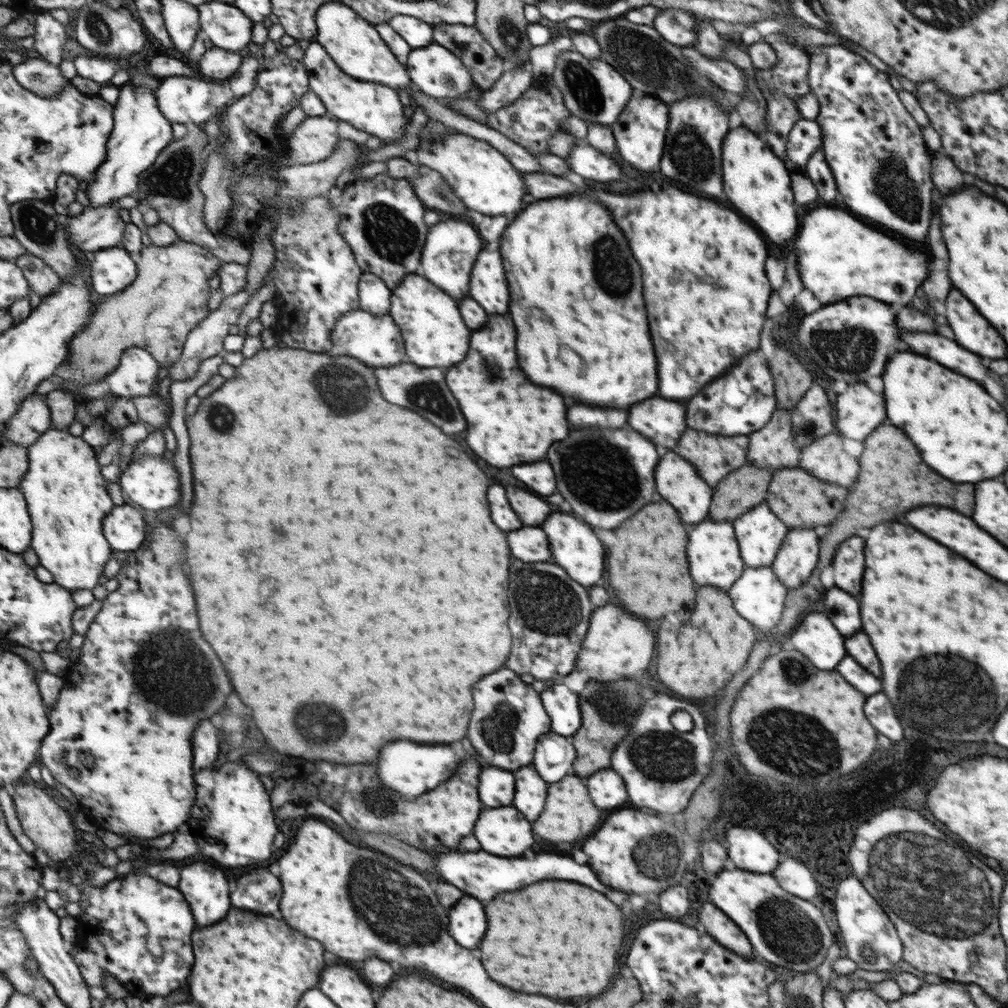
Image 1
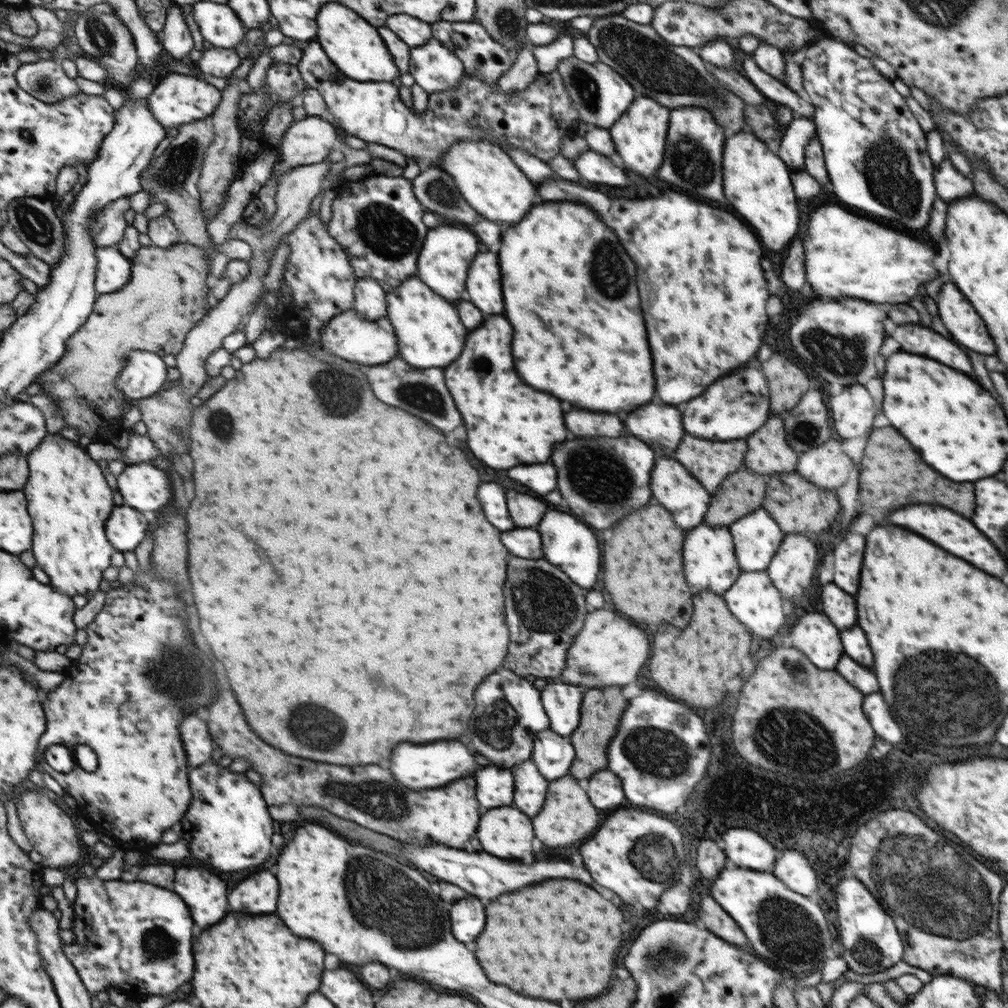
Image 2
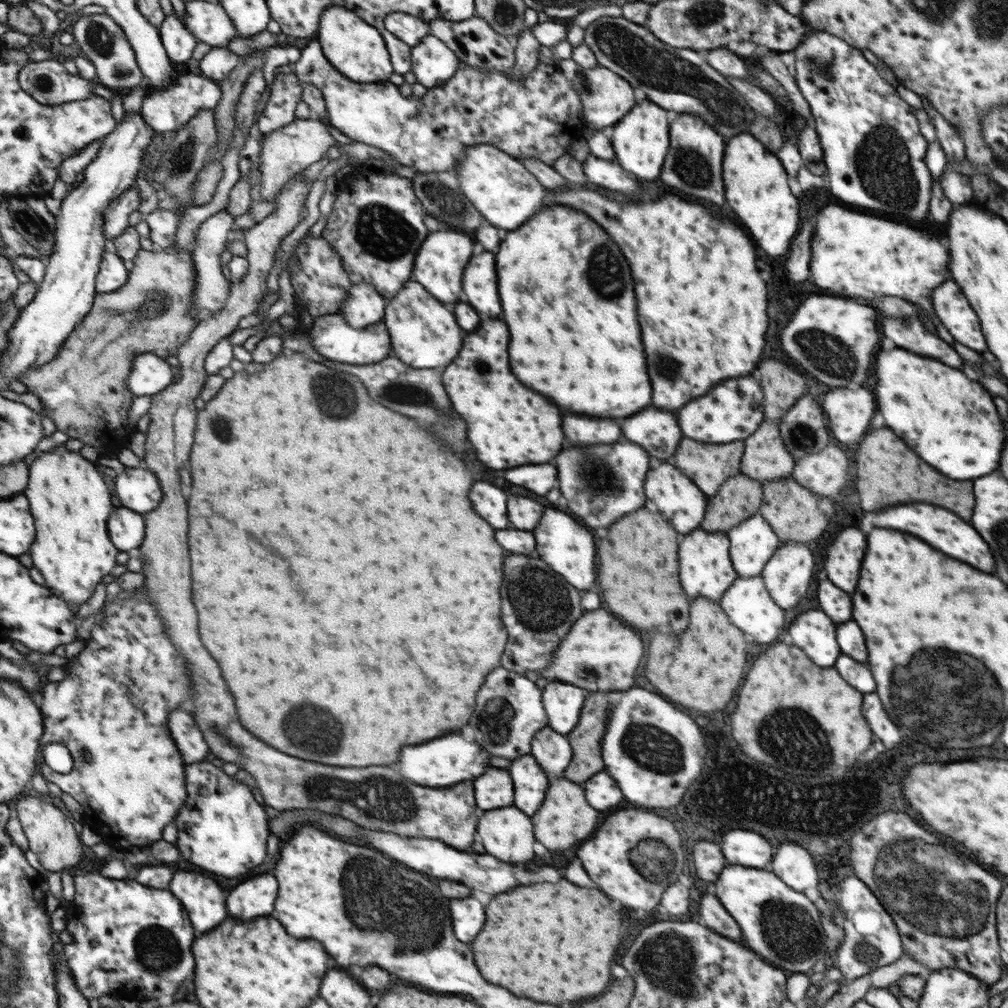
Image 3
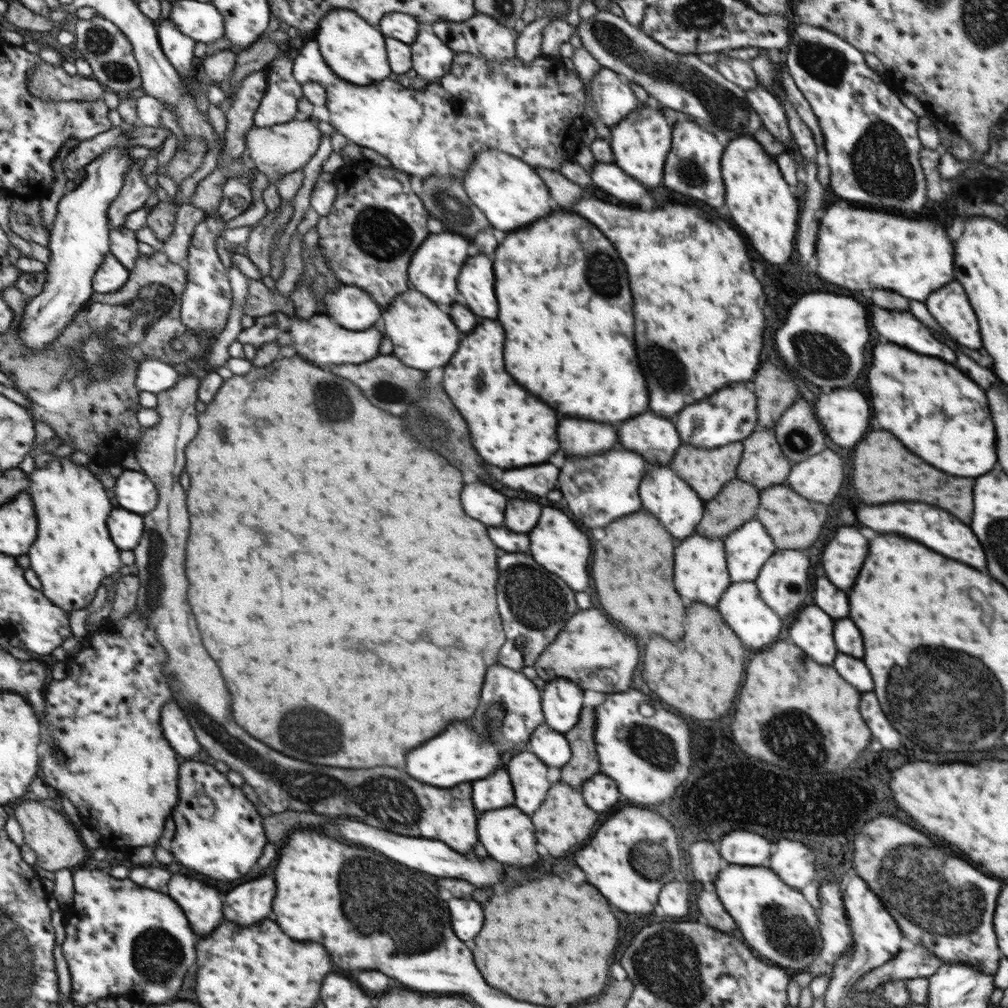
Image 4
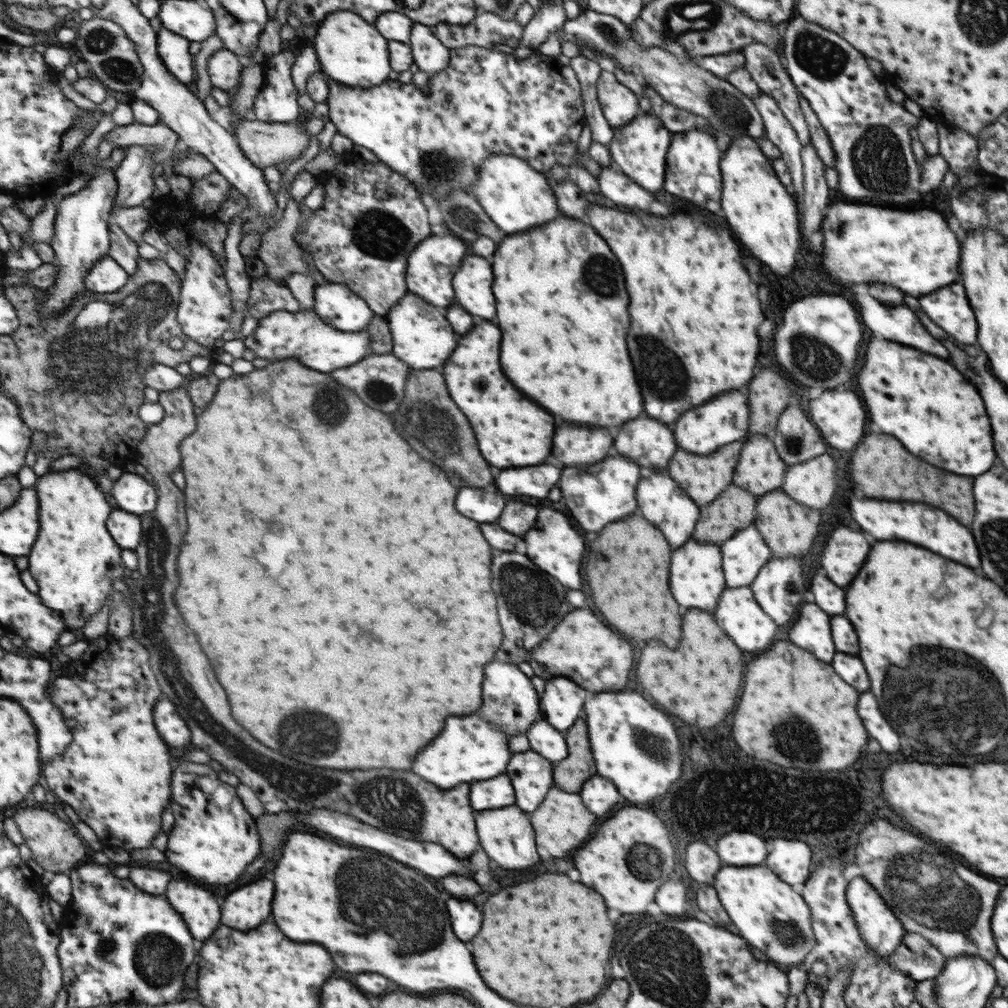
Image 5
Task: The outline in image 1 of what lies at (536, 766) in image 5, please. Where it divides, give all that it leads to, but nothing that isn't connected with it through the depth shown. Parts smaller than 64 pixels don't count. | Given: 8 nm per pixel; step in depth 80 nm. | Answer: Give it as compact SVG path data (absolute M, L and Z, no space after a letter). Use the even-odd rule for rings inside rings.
M532 763L526 764L523 768L515 771L515 780L519 780L519 792L515 792L515 808L527 816L527 820L535 820L545 802L545 788L547 782L539 778L538 771L533 768Z

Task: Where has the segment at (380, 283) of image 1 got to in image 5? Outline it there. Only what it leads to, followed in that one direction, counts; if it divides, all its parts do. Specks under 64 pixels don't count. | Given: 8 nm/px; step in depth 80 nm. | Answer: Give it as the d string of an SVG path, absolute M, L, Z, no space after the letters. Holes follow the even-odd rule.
M323 281L315 286L313 310L333 328L343 332L360 332L376 317L363 297L346 284Z

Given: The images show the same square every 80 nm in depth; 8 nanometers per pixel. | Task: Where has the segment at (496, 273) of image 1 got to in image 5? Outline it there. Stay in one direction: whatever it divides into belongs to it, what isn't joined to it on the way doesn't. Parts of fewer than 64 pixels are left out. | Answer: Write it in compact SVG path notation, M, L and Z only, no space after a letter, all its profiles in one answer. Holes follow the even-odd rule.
M467 256L463 260L463 268L459 268L459 276L455 276L455 300L461 308L467 308L473 316L493 320L495 318L495 300L491 296L491 266L481 256Z

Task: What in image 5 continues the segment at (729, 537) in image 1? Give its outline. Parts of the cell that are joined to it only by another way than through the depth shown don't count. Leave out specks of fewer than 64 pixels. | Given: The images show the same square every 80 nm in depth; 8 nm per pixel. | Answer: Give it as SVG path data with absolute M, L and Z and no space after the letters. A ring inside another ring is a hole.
M694 538L683 543L683 548L677 548L675 556L671 556L671 594L675 596L675 602L679 606L695 607L713 615L717 599L726 587L721 565L719 545L700 543Z

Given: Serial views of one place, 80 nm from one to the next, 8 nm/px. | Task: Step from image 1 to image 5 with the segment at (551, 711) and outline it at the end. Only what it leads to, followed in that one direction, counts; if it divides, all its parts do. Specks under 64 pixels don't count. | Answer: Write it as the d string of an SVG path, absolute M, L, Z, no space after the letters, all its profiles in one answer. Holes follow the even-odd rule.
M551 679L544 684L539 697L543 709L542 718L560 733L573 726L581 712L585 692L569 680Z

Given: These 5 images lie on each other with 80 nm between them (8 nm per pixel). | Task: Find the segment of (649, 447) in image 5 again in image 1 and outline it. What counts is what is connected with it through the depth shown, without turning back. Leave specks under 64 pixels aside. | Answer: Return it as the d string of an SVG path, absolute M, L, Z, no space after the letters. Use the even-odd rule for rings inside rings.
M653 396L651 400L643 400L643 404L635 404L635 408L629 408L629 426L641 436L645 436L655 445L659 445L663 450L675 450L678 446L679 434L687 426L685 422L686 407L685 402L671 402L663 400L659 396Z

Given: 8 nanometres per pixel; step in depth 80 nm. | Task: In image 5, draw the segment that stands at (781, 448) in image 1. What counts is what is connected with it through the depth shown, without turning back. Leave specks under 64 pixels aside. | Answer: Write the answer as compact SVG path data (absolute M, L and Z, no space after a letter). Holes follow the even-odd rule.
M750 436L749 439L742 442L741 447L741 457L734 468L733 483L735 486L747 489L755 498L782 486L787 464L778 455L778 451L769 437Z

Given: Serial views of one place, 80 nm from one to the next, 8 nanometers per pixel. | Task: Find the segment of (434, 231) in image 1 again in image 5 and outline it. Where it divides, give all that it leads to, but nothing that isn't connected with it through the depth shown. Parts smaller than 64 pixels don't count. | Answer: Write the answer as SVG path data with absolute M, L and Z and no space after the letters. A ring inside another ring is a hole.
M429 236L427 240L423 240L423 244L419 244L419 248L415 248L415 252L411 253L411 260L407 260L407 284L406 288L411 288L411 293L417 296L423 296L423 300L427 300L427 304L435 304L435 306L449 306L453 300L453 288L451 288L451 276L457 272L461 258L465 256L467 246L453 236Z

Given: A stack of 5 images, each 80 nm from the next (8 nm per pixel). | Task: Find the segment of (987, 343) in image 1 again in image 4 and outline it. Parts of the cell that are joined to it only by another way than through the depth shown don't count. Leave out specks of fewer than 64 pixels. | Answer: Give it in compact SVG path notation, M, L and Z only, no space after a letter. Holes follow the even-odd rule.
M951 280L947 288L939 288L939 292L931 292L931 300L925 300L927 310L933 314L937 324L961 346L965 348L981 348L977 320L967 304L967 298L961 286Z

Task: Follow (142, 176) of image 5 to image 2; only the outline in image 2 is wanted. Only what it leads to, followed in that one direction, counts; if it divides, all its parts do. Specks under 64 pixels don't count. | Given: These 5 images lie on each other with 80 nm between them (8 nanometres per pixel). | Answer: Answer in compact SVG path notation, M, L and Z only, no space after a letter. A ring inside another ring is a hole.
M125 196L98 212L90 226L90 234L97 246L113 247L123 240L129 226L125 213L130 208L129 196Z

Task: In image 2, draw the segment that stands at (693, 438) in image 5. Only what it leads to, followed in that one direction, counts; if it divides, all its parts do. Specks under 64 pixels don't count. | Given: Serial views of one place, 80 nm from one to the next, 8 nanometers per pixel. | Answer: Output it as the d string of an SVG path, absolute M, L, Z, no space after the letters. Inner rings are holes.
M751 360L747 368L739 368L711 383L695 400L689 399L685 410L681 408L683 428L693 436L712 441L747 439L769 419L770 390L757 360Z

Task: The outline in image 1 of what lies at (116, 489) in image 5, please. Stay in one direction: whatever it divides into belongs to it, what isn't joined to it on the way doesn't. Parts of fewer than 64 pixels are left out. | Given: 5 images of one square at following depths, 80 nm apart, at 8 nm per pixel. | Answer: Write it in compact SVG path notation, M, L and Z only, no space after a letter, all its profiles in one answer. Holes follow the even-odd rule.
M143 455L139 460L131 462L130 466L123 470L118 483L127 503L143 510L166 510L173 508L181 500L181 476L175 464L163 455Z

